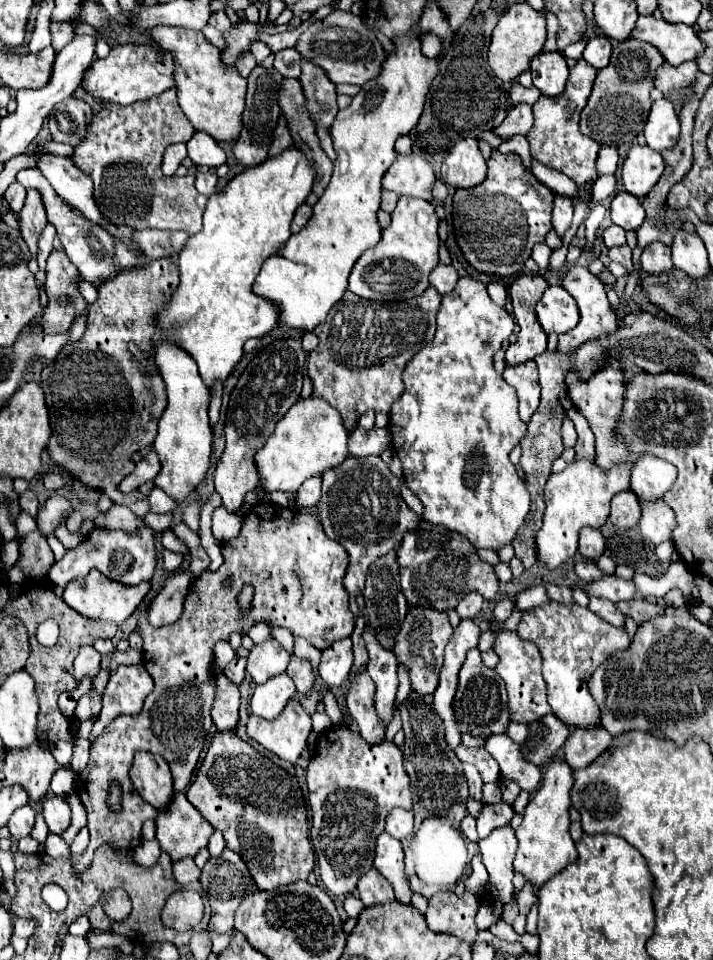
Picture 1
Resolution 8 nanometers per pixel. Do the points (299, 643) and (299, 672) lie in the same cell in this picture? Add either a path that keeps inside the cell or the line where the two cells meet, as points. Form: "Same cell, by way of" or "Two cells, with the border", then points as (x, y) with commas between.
Two cells, with the border (294, 656), (311, 660), (311, 663), (313, 664), (313, 669), (316, 671)

